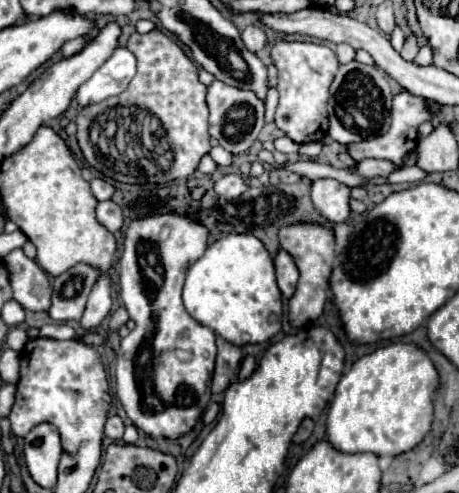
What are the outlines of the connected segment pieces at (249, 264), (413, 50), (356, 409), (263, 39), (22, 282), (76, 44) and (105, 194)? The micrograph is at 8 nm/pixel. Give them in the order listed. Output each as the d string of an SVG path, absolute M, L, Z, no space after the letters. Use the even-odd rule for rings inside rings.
M229 234L213 242L205 254L187 270L183 304L193 320L211 328L229 344L267 342L281 330L281 290L275 282L273 258L249 234Z
M411 34L411 36L405 40L405 46L403 46L403 50L401 50L401 58L407 60L407 62L411 62L411 60L417 56L417 52L419 52L419 48L417 48L415 36Z
M389 344L377 348L375 352L359 358L351 370L339 380L335 398L327 412L327 440L329 444L347 454L371 452L375 456L399 456L413 450L431 430L433 420L433 402L431 394L437 390L439 378L429 356L413 344Z
M259 26L245 28L243 34L241 34L241 38L243 38L243 44L245 44L245 48L249 52L259 52L267 44L267 36L265 36L265 32Z
M15 248L7 254L5 266L11 274L13 298L31 312L47 312L51 306L51 284L43 268Z
M73 38L73 40L67 40L61 48L63 56L73 56L73 52L79 52L83 46L85 46L85 40L87 38Z
M93 178L91 180L91 192L93 192L93 196L97 200L109 200L113 196L115 188L107 180L103 180L103 178Z

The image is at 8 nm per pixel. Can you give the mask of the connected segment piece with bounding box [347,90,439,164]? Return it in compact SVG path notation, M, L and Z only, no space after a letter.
M403 90L403 94L397 94L393 98L393 122L391 128L385 136L377 136L373 140L363 140L359 144L349 144L349 154L355 158L355 162L361 162L365 158L383 158L383 160L393 160L395 164L401 164L401 156L405 156L405 152L411 152L417 146L417 128L431 120L433 114L439 110L439 104L419 98L415 94L409 94L407 90Z

